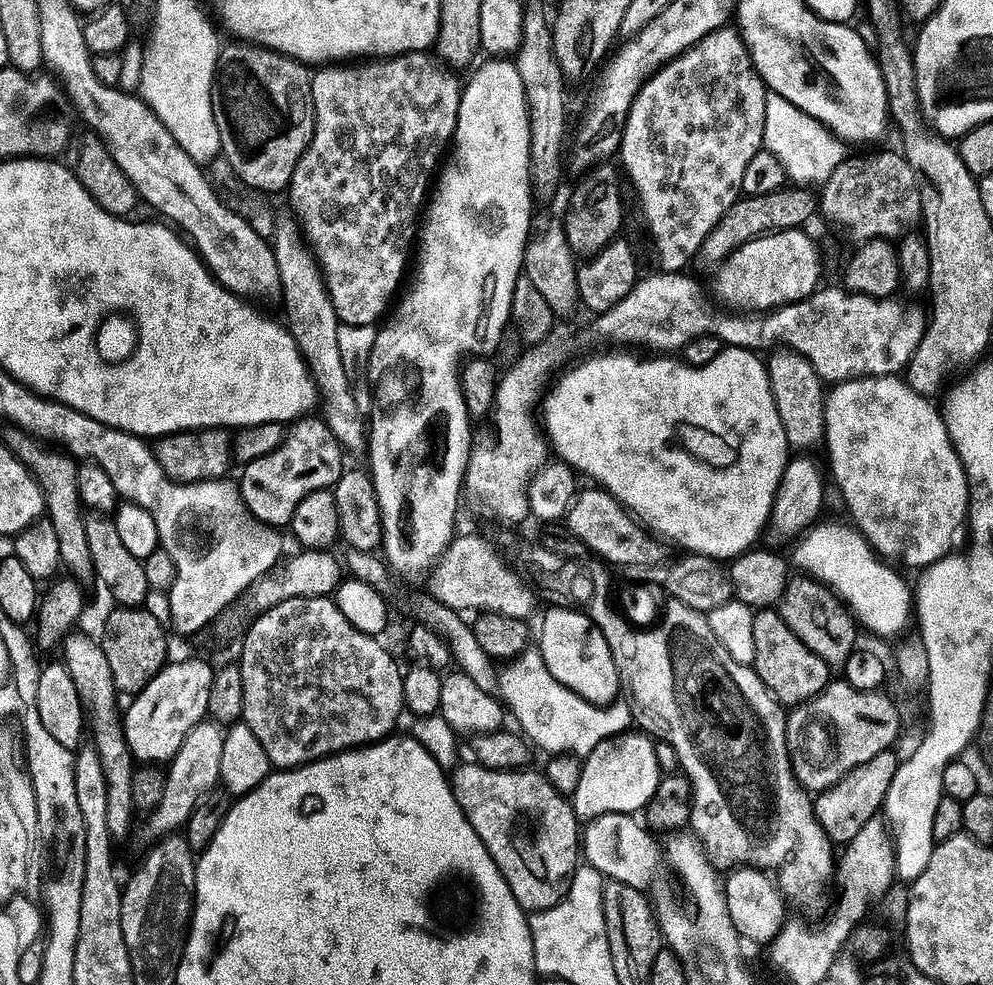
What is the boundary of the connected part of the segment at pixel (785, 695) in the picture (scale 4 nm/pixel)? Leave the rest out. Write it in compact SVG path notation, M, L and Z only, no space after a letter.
M760 610L755 613L754 641L756 673L759 674L764 685L771 690L777 700L784 705L785 709L798 708L828 689L829 683L833 679L833 669L828 666L826 661L814 654L794 634L793 630L790 630L789 626L786 626L779 611Z

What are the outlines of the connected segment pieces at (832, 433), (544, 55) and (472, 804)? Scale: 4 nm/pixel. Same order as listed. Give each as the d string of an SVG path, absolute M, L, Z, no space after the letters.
M861 376L854 380L846 380L837 384L827 393L825 408L825 434L826 447L828 446L828 460L832 463L830 476L836 479L844 500L848 503L848 512L853 516L855 527L859 528L864 537L868 539L868 545L875 550L876 555L888 562L897 562L904 559L915 570L929 568L931 564L937 564L939 560L945 560L957 550L965 547L970 536L968 526L968 505L972 502L972 490L968 482L968 475L964 469L964 463L958 458L956 448L952 444L950 434L946 430L946 422L941 409L936 408L931 399L920 396L900 376Z
M538 10L525 13L523 44L514 63L526 89L527 106L531 112L531 166L532 192L540 205L552 203L562 182L562 152L568 130L566 112L566 86L568 86L560 63L553 50L552 28L548 19Z
M475 762L469 764L461 763L459 767L451 773L450 783L452 793L458 802L458 806L462 806L462 814L466 814L466 818L470 822L470 826L474 826L474 834L478 834L478 838L482 838L482 842L486 846L486 850L490 850L490 858L494 858L494 862L498 866L498 870L502 874L502 878L506 878L506 882L510 886L510 890L514 894L514 898L518 898L518 906L522 906L524 911L529 914L535 914L552 909L559 909L572 885L572 880L576 877L576 870L582 864L582 824L576 818L576 811L572 809L572 801L567 796L563 796L551 785L546 775L532 772L533 770L521 770L518 772L499 772L498 770L490 770L484 768Z

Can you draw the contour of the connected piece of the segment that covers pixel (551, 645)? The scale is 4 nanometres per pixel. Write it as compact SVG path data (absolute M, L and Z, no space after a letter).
M552 606L547 609L540 624L540 644L538 651L546 662L550 674L562 682L574 694L597 706L612 706L621 695L622 685L615 665L614 655L602 634L602 630L591 618L580 610Z

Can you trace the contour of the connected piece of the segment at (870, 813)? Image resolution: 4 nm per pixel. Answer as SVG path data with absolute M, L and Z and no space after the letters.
M895 751L878 754L873 761L858 766L858 769L851 771L846 779L817 797L816 816L833 843L842 846L848 844L860 834L867 822L883 811L885 798L888 797L894 775L897 774L900 765L900 758L896 755Z

